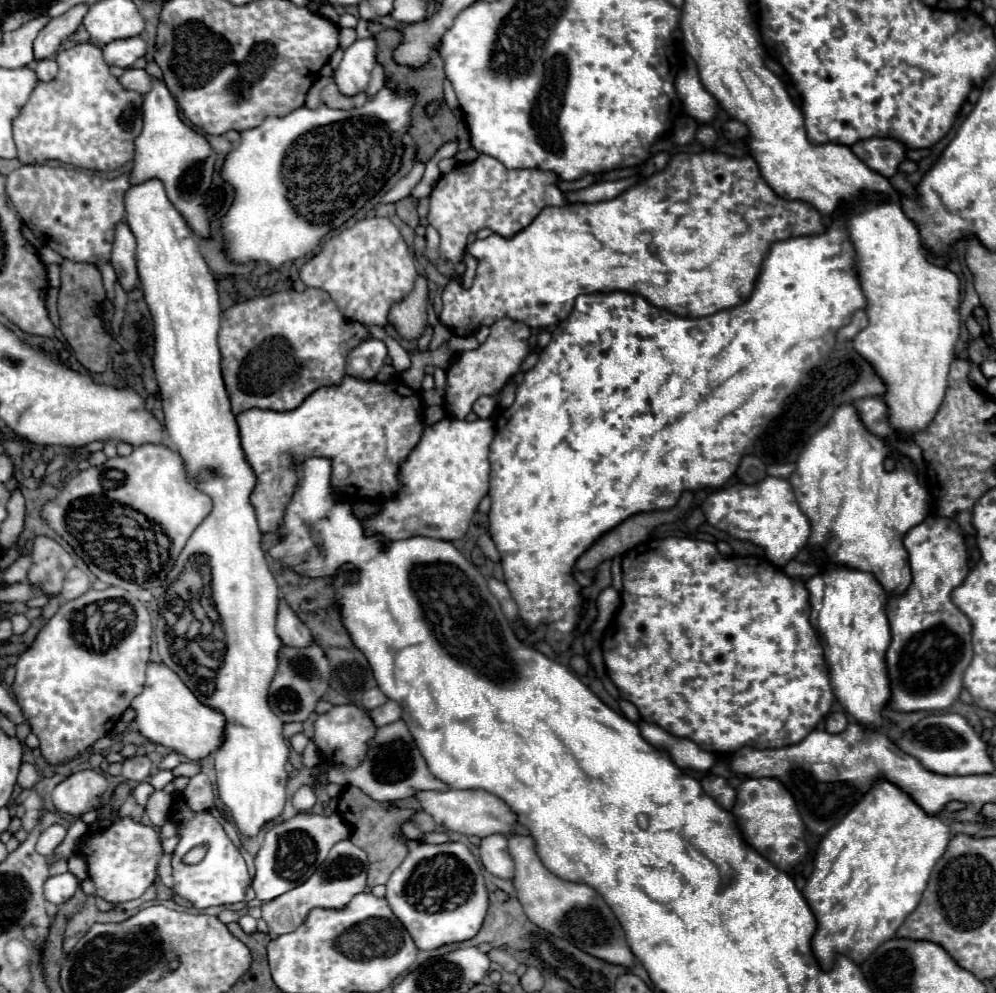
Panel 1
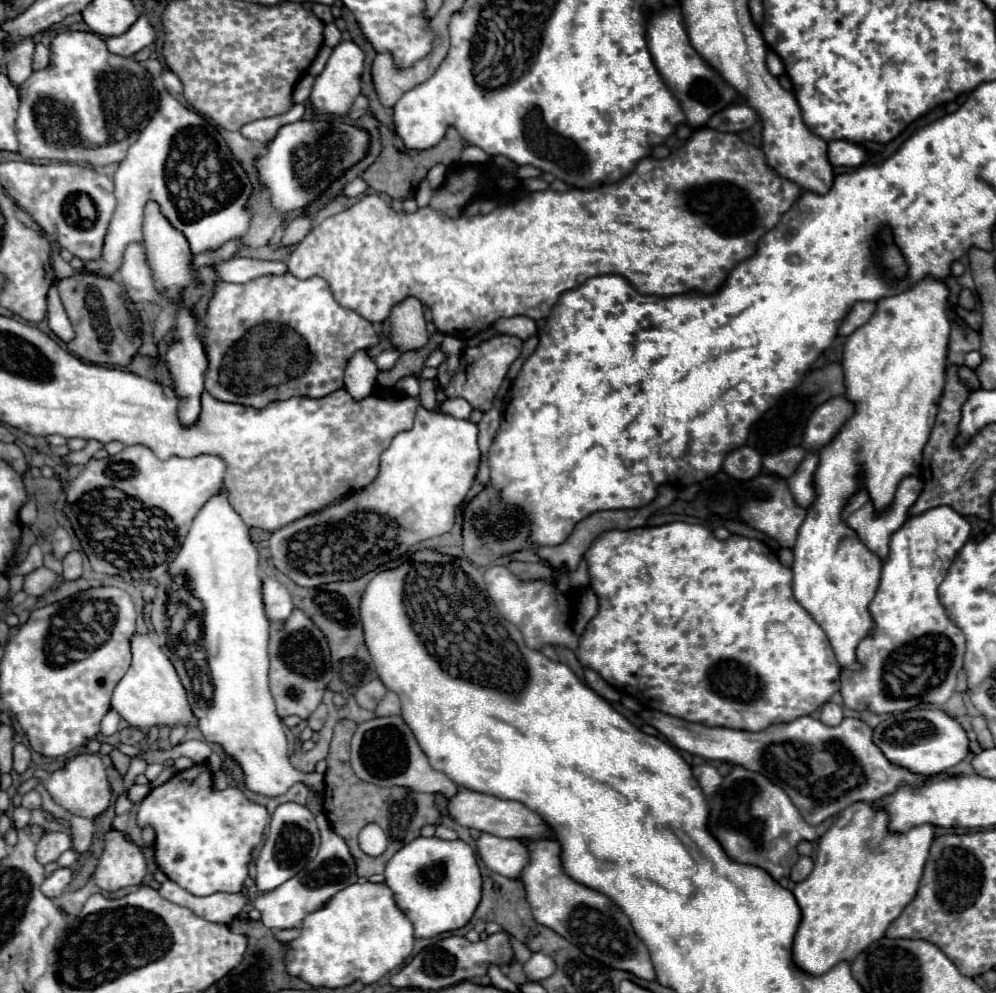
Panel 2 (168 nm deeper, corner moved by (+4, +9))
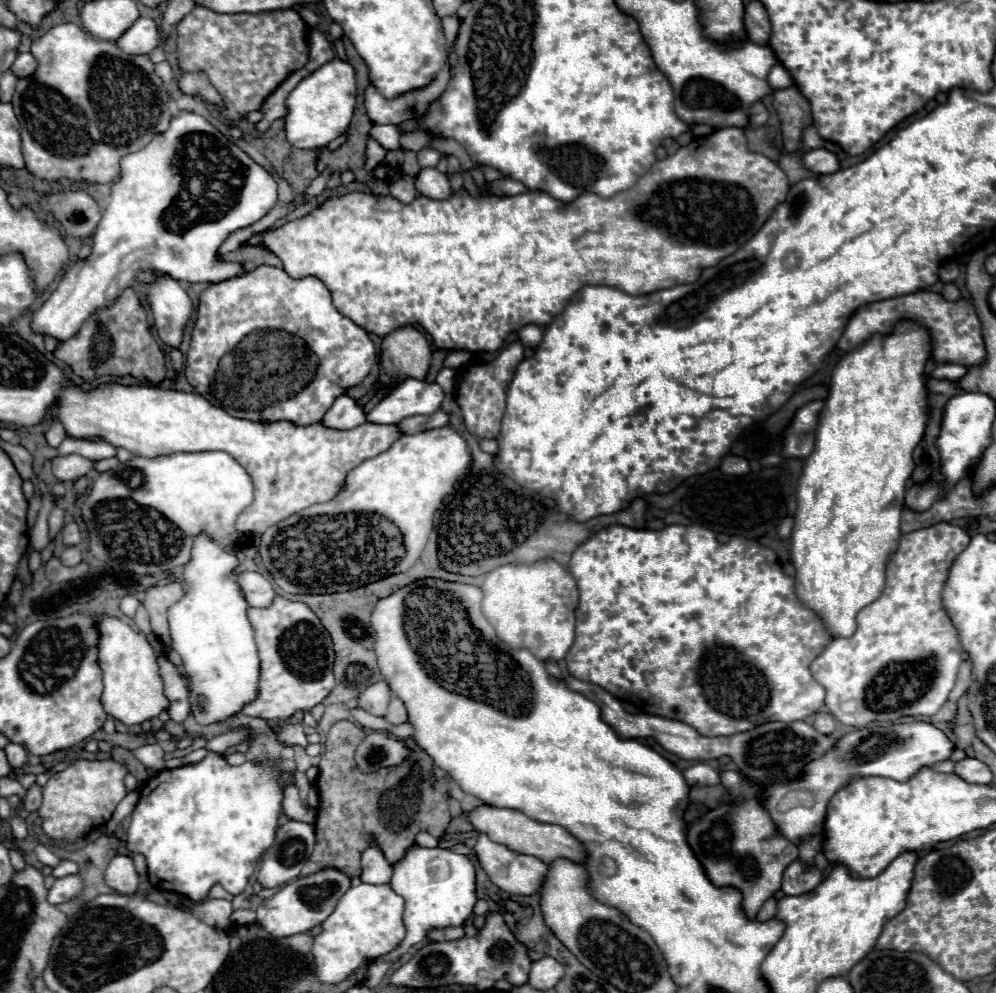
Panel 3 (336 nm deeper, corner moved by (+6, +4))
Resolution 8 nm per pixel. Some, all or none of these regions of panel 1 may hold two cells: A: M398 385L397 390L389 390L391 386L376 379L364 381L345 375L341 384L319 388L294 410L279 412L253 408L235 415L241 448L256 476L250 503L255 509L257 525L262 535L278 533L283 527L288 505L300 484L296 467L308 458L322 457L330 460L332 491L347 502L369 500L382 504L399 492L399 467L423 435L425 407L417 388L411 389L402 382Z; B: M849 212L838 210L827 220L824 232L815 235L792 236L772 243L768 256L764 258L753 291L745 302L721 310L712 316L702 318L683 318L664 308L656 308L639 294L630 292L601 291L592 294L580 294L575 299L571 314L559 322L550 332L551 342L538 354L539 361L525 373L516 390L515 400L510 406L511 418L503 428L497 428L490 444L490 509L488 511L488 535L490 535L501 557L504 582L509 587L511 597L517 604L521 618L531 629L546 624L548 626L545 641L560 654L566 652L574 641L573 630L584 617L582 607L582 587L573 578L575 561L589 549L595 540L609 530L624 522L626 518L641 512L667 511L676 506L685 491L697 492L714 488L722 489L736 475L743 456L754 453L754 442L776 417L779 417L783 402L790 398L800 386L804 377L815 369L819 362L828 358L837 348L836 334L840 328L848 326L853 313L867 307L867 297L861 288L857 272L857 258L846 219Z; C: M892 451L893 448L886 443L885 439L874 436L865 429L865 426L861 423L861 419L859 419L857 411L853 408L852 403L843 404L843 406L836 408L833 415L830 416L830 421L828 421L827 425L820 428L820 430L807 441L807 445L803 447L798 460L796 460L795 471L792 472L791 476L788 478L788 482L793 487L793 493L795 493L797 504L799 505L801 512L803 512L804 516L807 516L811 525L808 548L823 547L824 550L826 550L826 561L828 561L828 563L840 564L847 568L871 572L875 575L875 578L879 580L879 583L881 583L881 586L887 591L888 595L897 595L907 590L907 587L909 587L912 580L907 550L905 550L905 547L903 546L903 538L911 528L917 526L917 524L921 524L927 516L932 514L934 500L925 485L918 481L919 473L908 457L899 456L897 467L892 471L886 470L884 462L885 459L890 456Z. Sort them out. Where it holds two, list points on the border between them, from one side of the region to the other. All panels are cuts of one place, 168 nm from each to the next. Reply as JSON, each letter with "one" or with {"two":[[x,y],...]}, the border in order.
{"A":"one","B":"one","C":"one"}

